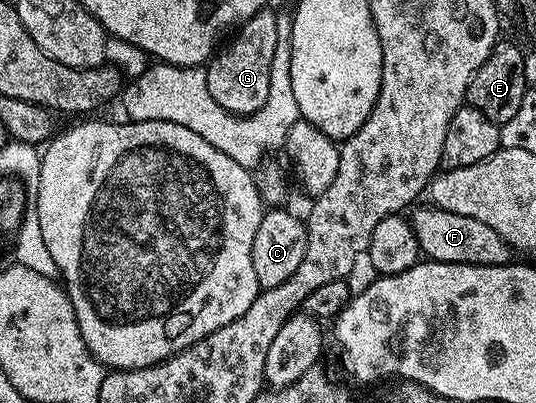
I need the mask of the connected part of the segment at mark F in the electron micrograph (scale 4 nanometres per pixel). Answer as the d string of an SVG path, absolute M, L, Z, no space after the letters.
M425 204L425 209L420 209L416 214L411 214L412 230L420 244L421 254L427 260L441 261L442 263L466 263L467 265L507 265L513 260L514 250L507 245L491 227L486 227L478 219L470 219L470 215L454 215L454 211L442 211L437 205Z

